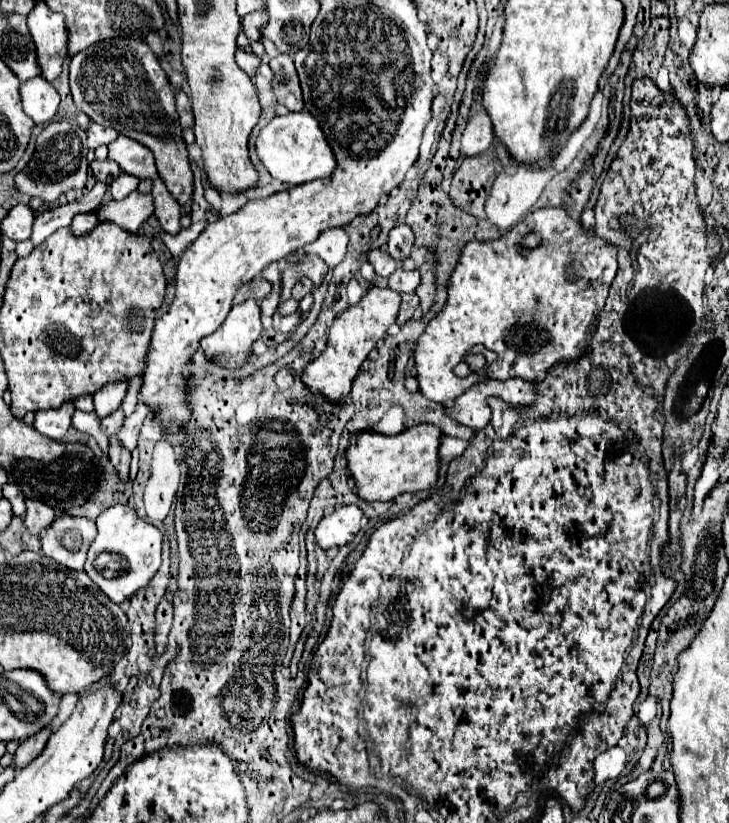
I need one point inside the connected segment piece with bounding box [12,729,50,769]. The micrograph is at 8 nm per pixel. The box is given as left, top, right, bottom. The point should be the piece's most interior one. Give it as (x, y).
(31, 747)

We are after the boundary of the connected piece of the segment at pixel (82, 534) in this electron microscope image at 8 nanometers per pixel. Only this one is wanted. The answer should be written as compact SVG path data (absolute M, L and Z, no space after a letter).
M64 515L42 533L42 551L56 563L80 571L86 561L86 551L94 539L94 521L86 517Z

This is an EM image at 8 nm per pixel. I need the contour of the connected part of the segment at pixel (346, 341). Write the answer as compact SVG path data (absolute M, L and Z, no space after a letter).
M370 287L368 293L352 307L348 307L342 315L338 315L328 333L328 345L324 353L306 365L302 381L312 393L320 393L330 401L342 401L350 393L352 379L358 375L362 363L368 359L368 353L376 347L376 343L386 335L388 327L396 323L400 307L400 295L396 291Z

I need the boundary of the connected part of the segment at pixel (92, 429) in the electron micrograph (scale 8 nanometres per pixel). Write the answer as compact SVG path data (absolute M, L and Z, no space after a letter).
M76 409L74 415L72 415L72 427L94 437L98 442L98 447L108 455L108 439L100 431L100 423L98 423L96 413L82 413L82 411Z

